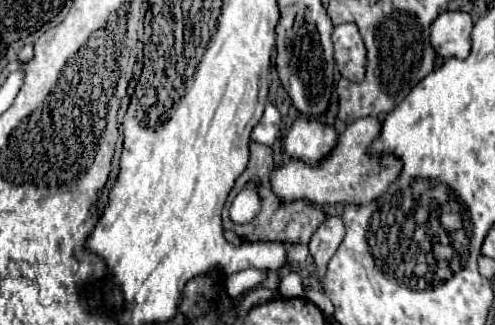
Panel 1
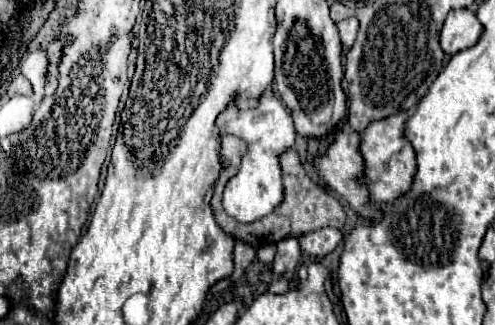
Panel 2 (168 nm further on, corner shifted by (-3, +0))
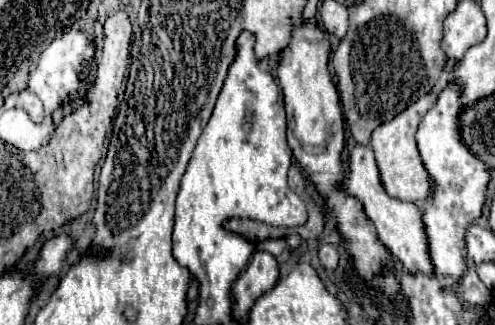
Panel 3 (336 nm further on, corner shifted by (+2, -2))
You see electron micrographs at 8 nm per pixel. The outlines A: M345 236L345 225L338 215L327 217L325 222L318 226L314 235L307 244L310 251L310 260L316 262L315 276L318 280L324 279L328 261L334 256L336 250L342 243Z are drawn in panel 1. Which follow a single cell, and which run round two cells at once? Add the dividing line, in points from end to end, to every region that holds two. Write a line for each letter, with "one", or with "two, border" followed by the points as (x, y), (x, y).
A: one

